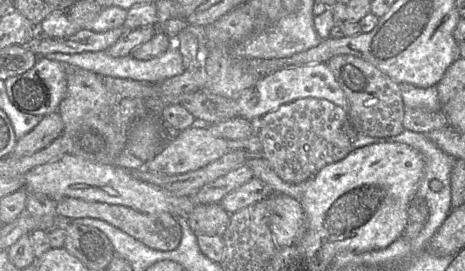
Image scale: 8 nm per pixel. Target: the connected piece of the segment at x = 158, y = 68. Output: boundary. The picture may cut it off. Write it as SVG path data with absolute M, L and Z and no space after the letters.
M170 44L170 47L165 53L150 60L138 60L131 54L123 57L113 57L107 52L107 50L82 53L48 54L44 57L61 62L67 65L67 67L82 68L98 73L102 76L126 78L146 83L160 83L165 79L183 73L185 70L180 50L177 47L172 46L172 44Z

